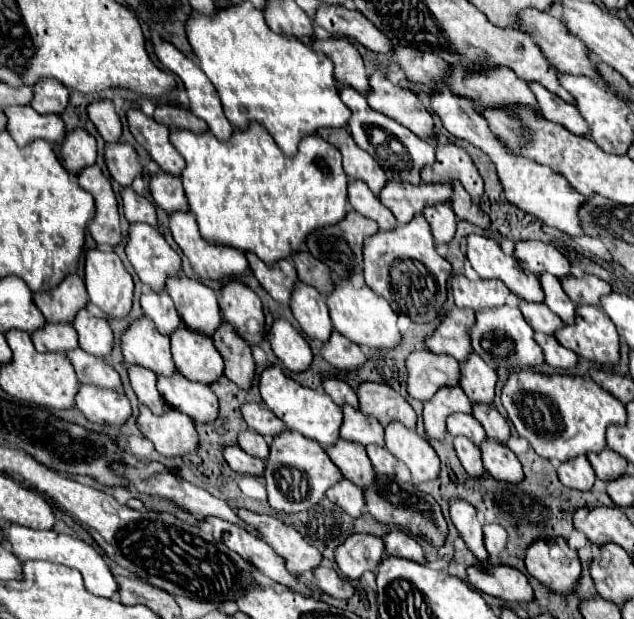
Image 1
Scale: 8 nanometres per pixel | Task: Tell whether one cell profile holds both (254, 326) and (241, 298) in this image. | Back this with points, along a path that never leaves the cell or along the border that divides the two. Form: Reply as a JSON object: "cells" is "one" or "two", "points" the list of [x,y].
{"cells":"one","points":[[260,320]]}

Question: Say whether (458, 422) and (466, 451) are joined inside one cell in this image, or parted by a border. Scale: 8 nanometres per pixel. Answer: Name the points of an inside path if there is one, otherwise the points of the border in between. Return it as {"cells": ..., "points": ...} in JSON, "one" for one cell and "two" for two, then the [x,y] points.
{"cells":"two","points":[[452,439],[458,436],[467,437],[467,439],[470,439],[478,448],[480,448]]}

